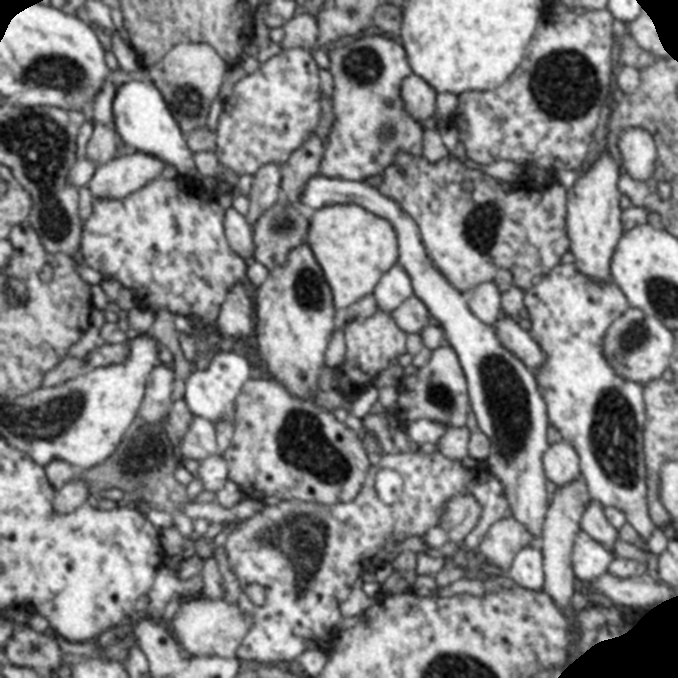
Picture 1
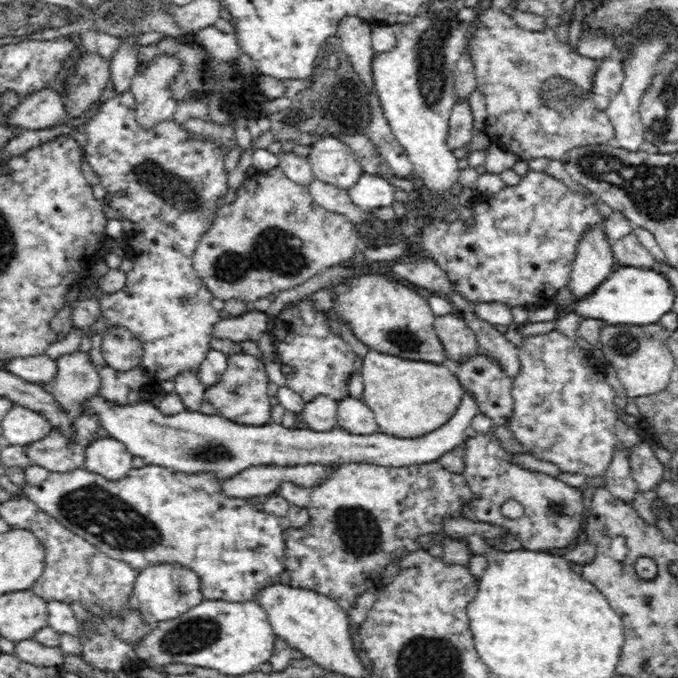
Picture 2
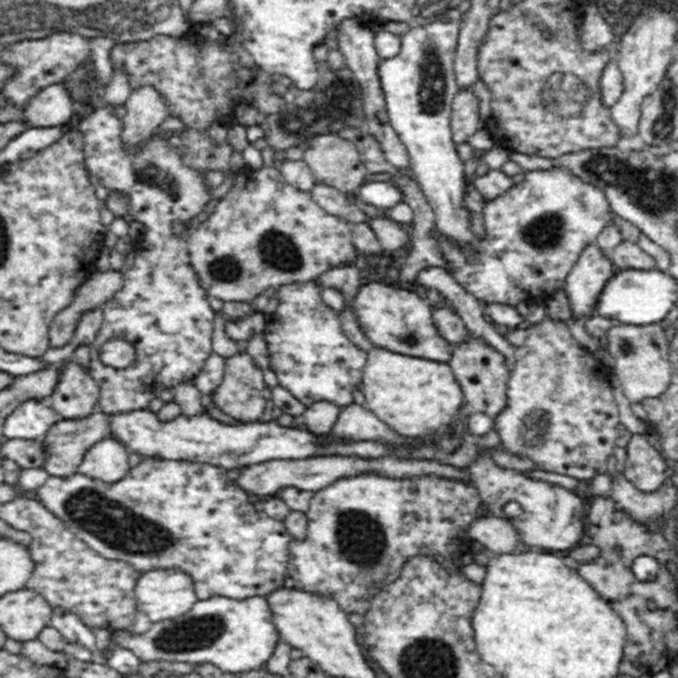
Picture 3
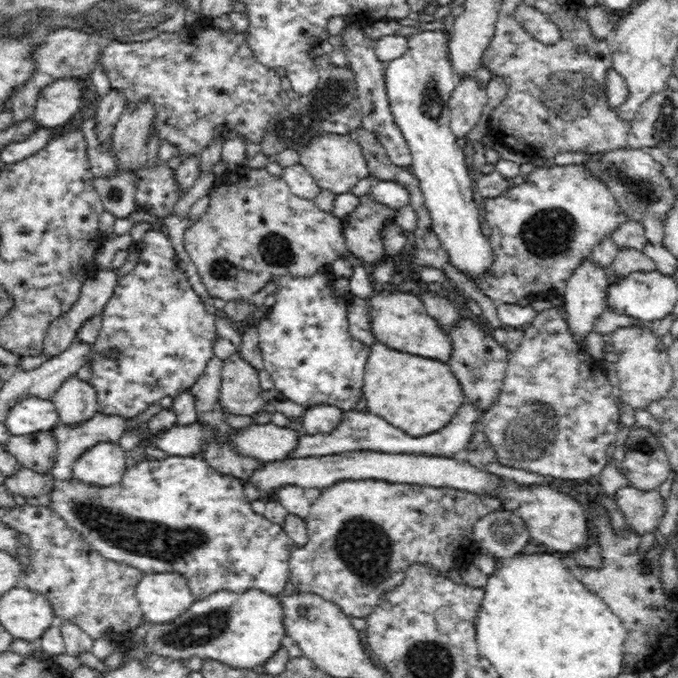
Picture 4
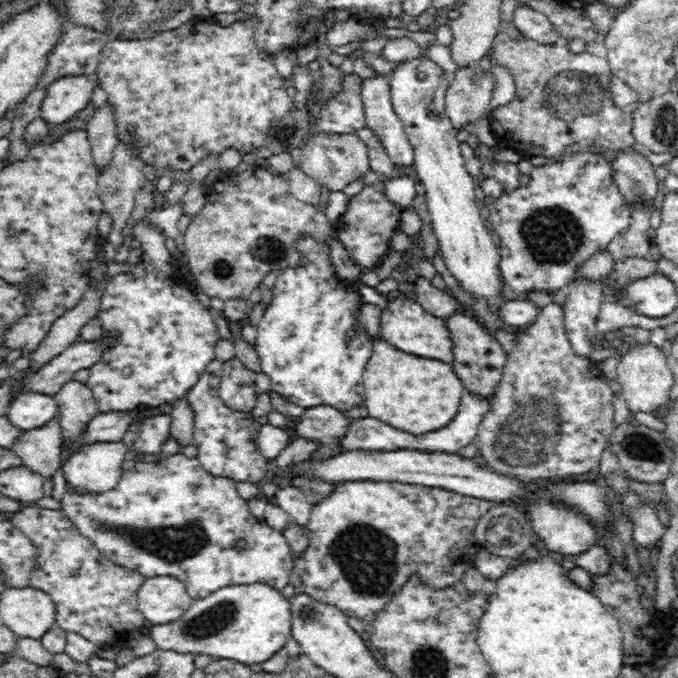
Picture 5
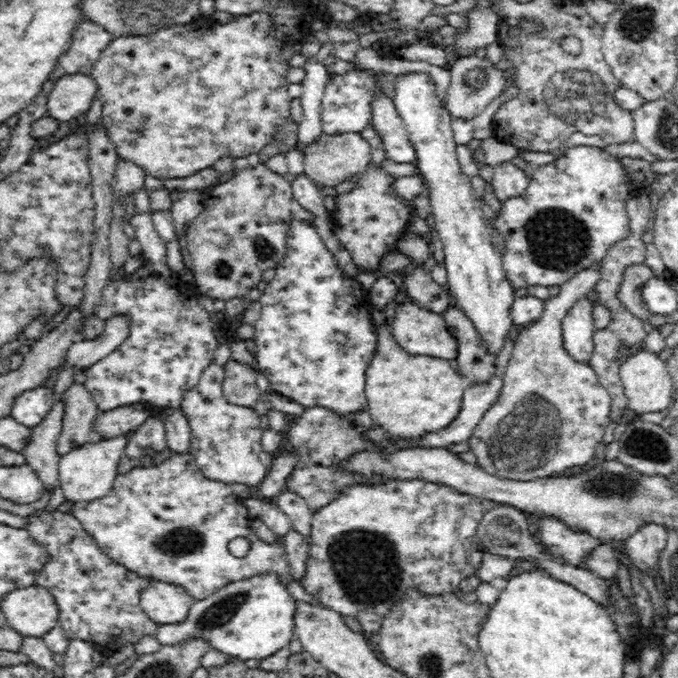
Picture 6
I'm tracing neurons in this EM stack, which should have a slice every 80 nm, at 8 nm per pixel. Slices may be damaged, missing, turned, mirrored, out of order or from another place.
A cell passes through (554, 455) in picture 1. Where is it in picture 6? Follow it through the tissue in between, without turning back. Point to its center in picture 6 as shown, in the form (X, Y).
(88, 474)

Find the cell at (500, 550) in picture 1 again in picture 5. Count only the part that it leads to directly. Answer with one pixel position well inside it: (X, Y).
(77, 405)

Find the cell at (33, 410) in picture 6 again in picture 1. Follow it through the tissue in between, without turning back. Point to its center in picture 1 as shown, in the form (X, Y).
(589, 559)

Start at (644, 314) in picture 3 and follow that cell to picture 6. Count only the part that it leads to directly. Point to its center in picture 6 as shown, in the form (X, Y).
(661, 299)

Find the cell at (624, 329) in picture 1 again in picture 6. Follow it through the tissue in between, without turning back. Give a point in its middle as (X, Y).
(167, 604)

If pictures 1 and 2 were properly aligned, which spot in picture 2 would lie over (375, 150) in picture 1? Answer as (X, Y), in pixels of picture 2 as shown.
(478, 472)

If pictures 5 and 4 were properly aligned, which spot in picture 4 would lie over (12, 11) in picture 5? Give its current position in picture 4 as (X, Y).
(12, 11)

